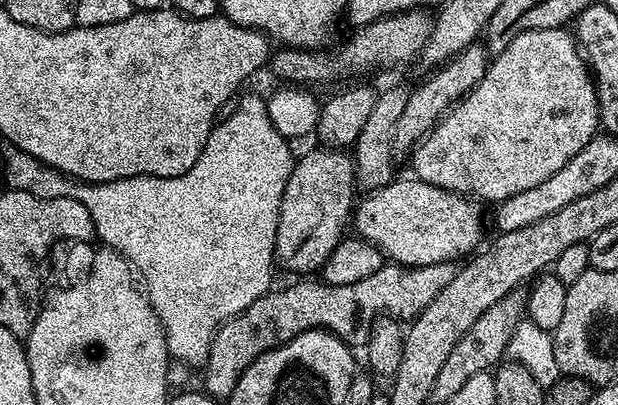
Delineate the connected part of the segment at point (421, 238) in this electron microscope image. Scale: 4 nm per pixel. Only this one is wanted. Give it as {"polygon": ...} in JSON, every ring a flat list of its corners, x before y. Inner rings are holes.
{"polygon":[[394,179,362,197,351,217,352,228,357,228,356,236,371,242,390,262,406,267,456,262,464,253,472,254,481,241,482,206,472,197,416,179]]}

